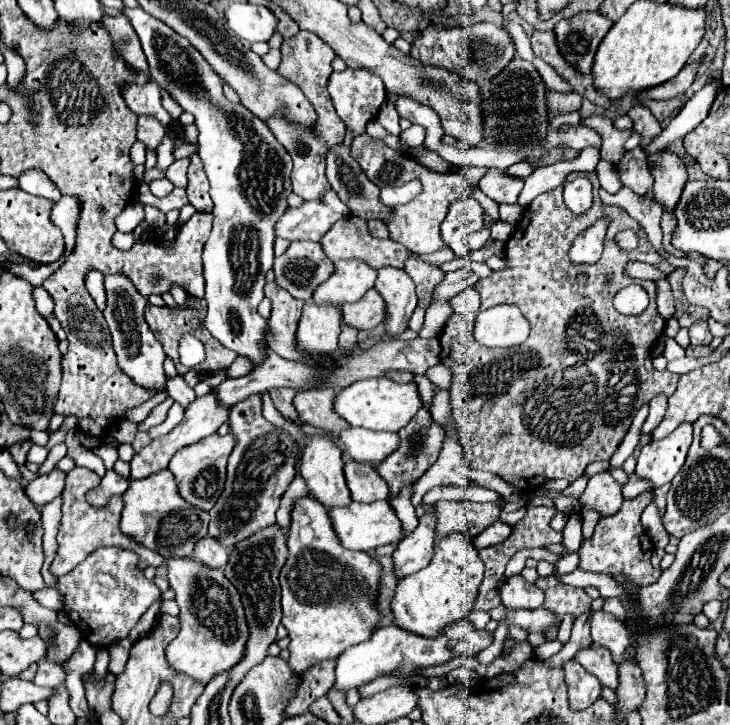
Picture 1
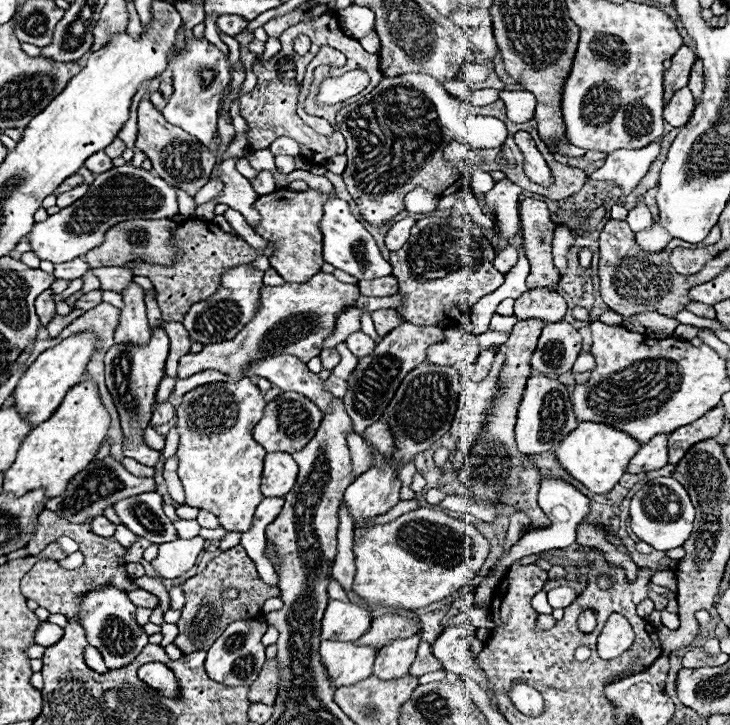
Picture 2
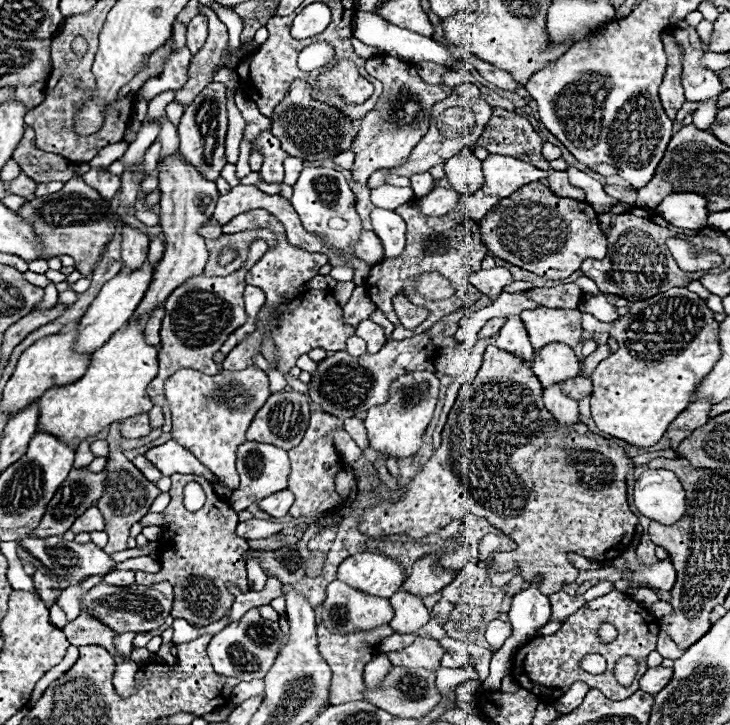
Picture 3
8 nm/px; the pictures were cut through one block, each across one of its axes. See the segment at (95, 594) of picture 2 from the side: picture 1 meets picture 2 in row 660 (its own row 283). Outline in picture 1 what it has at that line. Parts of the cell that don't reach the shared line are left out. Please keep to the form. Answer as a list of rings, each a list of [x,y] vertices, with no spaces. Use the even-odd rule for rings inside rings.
[[[106,276],[104,284],[108,294],[104,318],[112,334],[112,346],[114,346],[120,370],[128,374],[136,384],[154,392],[162,392],[166,388],[166,374],[162,368],[166,354],[162,350],[162,344],[156,340],[156,336],[152,334],[152,330],[144,320],[144,308],[146,308],[144,296],[138,294],[134,284],[126,276]]]

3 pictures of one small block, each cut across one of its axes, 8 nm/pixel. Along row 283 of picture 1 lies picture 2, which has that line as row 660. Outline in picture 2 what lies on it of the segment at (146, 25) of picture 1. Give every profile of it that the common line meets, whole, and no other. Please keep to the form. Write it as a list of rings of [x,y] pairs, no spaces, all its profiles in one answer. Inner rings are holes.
[[[262,616],[254,620],[236,620],[228,624],[222,636],[208,650],[208,658],[206,658],[208,676],[224,686],[250,686],[258,678],[262,664],[266,660],[264,646],[260,642],[264,632],[266,632],[266,620]]]

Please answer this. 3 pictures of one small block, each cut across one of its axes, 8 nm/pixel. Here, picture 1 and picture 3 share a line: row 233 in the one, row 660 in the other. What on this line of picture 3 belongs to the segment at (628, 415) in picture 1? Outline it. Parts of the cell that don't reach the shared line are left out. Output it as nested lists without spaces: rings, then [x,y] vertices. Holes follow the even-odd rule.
[[[610,592],[602,598],[596,598],[596,600],[588,602],[578,612],[568,616],[568,620],[562,624],[562,628],[556,634],[537,636],[520,646],[520,650],[514,656],[512,676],[522,688],[526,688],[532,694],[540,696],[540,700],[548,702],[548,704],[554,700],[554,694],[558,690],[568,690],[574,682],[586,682],[588,686],[602,690],[610,700],[624,700],[624,698],[632,696],[638,690],[638,680],[642,678],[644,670],[648,670],[646,656],[652,650],[656,650],[656,640],[658,640],[658,622],[656,622],[656,618],[642,604],[634,602],[632,598],[624,596],[622,592]],[[602,622],[614,624],[616,630],[618,630],[618,638],[610,644],[602,644],[600,638],[598,638],[598,626],[602,626]],[[590,652],[602,654],[606,658],[608,670],[604,674],[592,676],[592,674],[588,674],[580,668],[580,660]],[[624,656],[632,656],[638,662],[636,678],[628,688],[620,686],[614,678],[614,664]],[[534,684],[544,686],[544,688],[552,688],[552,690],[542,690]]]

